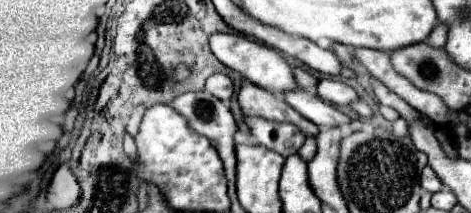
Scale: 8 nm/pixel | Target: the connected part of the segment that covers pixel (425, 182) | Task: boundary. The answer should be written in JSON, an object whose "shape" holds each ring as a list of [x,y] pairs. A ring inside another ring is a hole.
{"shape":[[[424,167],[424,171],[422,171],[422,175],[420,175],[420,185],[422,185],[422,189],[426,189],[428,193],[436,193],[436,191],[442,191],[442,183],[440,183],[440,179],[434,175],[434,171],[432,171],[432,167]]]}

